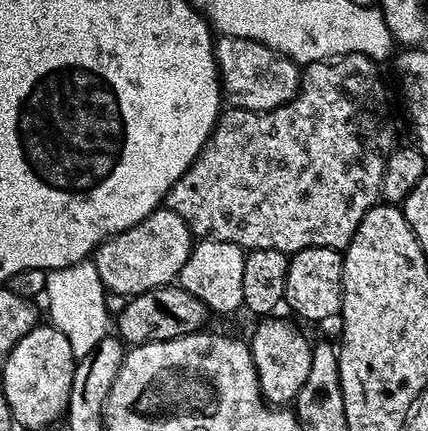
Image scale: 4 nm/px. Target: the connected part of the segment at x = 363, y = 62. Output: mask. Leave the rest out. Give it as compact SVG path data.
M350 53L346 57L327 61L310 61L303 66L299 89L284 105L268 112L225 108L216 118L216 125L208 142L202 147L192 166L168 189L167 207L180 215L201 238L213 237L226 243L234 243L245 251L273 249L291 255L310 247L326 247L337 251L347 249L354 231L358 231L358 223L362 223L366 211L377 204L384 168L388 156L397 144L396 133L392 130L392 117L388 114L388 97L384 94L384 85L380 82L380 73L376 69L379 69L377 62L360 53Z

